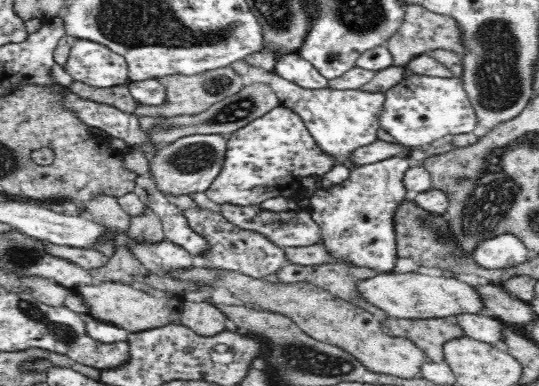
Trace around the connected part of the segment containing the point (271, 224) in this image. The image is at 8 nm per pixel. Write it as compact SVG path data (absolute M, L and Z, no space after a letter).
M220 204L220 211L236 227L261 233L272 241L274 245L279 245L282 248L311 246L322 239L320 226L313 220L313 217L306 209L273 212L262 209L260 204L247 206Z

